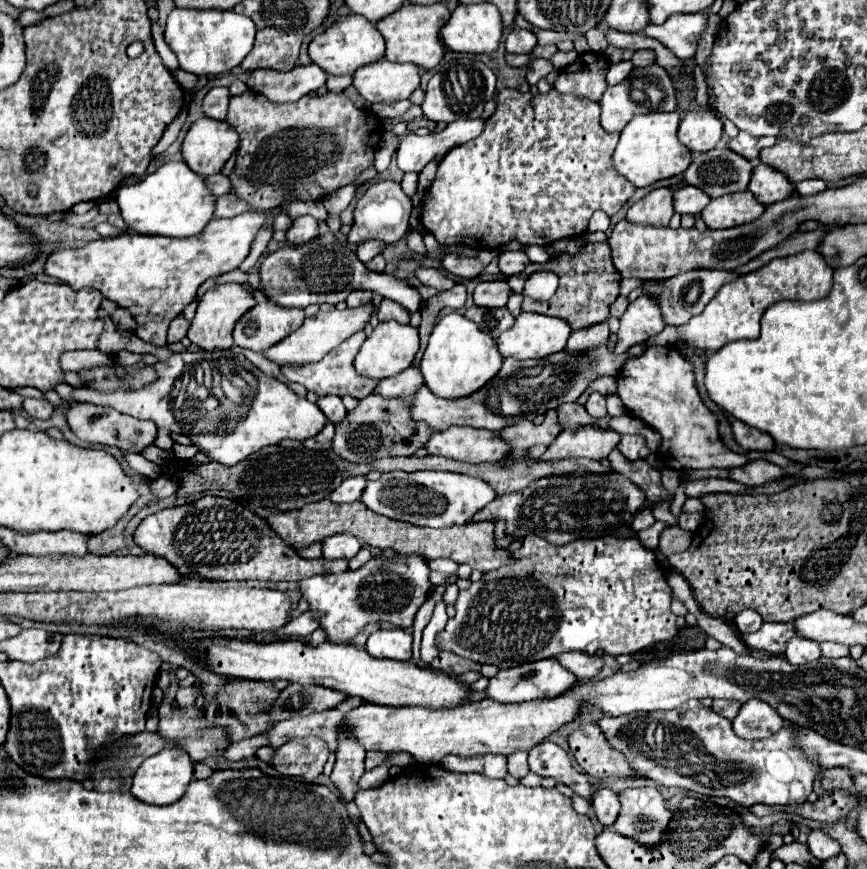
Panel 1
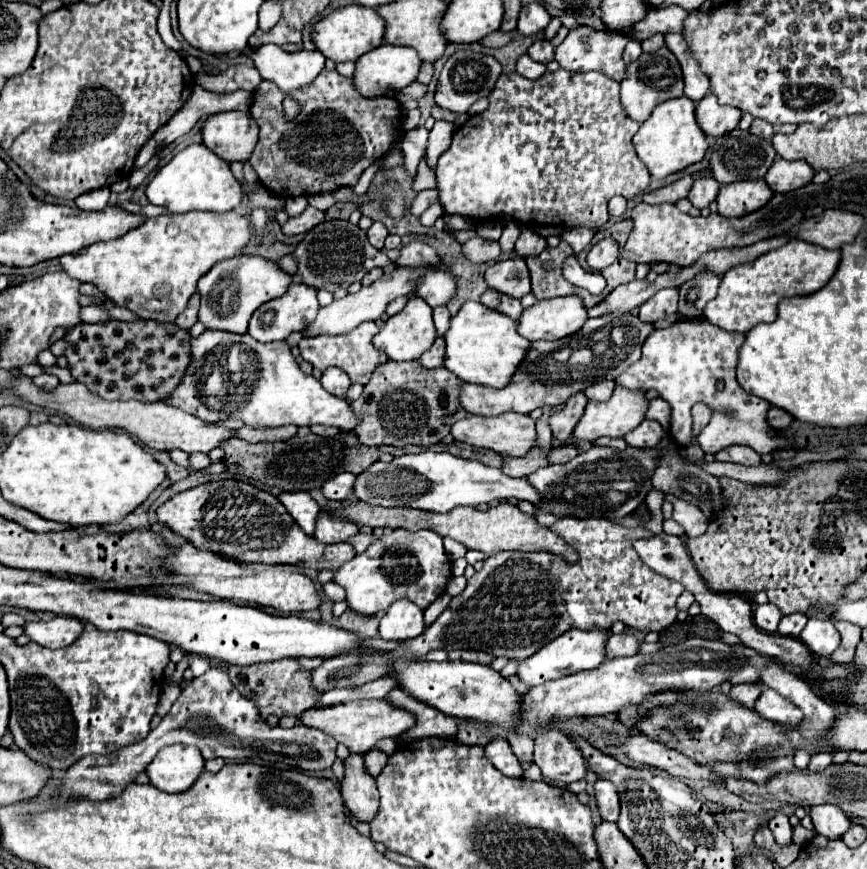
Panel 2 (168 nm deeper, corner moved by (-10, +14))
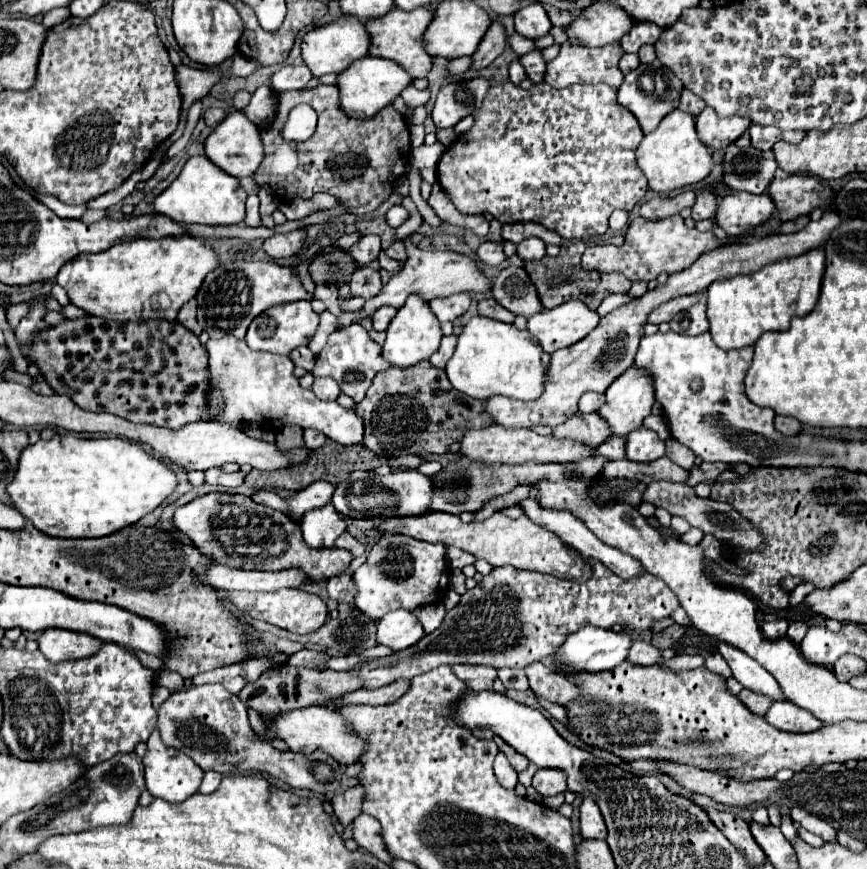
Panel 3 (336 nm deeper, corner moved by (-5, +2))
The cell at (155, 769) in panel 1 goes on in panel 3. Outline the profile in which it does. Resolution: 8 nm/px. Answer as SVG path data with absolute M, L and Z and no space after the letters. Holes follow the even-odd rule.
M154 730L148 738L148 752L144 756L144 772L146 772L146 788L154 798L162 798L170 804L180 804L182 800L190 798L198 792L202 782L202 768L181 750L168 748L160 742L160 732Z

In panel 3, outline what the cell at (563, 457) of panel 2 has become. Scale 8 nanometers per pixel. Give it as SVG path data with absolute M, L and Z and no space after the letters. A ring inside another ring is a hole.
M492 424L482 430L468 430L460 442L460 452L482 464L526 464L526 462L550 462L550 464L566 464L566 462L576 462L592 454L590 446L584 446L580 442L570 442L570 440L558 440L554 436L538 436L530 428L518 428L518 430L506 430L498 424Z

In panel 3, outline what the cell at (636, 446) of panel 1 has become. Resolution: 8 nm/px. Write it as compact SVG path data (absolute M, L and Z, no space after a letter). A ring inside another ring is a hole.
M638 428L626 436L626 458L632 462L652 462L664 454L664 442L656 432Z

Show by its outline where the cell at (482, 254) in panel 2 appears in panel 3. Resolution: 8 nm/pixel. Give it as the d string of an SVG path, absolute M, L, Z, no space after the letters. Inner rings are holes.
M482 242L480 248L476 250L476 256L486 266L498 266L506 258L502 252L502 244L496 244L496 242Z

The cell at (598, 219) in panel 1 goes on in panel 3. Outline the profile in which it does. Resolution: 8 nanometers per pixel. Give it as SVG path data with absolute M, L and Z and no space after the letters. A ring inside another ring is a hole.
M622 210L612 212L610 230L622 230L622 228L626 228L626 224L628 224L628 212L622 212Z

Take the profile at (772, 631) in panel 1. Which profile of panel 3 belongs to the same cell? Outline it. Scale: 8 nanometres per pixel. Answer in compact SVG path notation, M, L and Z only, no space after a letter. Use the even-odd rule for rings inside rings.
M792 622L792 624L790 624L790 628L788 628L786 638L788 638L788 640L792 640L794 644L800 644L800 642L802 642L802 638L804 638L804 634L806 634L806 630L808 630L808 626L806 626L804 622Z

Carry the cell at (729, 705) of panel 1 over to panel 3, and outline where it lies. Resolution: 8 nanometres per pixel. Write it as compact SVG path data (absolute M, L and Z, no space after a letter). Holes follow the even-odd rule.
M742 690L742 692L738 694L738 698L742 700L742 704L744 704L750 712L754 712L754 714L758 714L758 716L764 716L766 710L768 710L768 706L770 706L770 698L762 698L760 694L754 694L754 692L750 692L750 690Z

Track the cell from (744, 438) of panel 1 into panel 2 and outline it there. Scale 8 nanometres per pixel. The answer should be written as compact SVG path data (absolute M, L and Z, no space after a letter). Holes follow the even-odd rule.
M771 408L767 414L767 422L775 428L775 430L785 430L789 428L789 424L793 422L793 416L781 408Z

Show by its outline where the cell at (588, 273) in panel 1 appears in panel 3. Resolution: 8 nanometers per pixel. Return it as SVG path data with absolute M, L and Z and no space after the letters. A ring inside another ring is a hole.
M614 236L610 240L602 240L596 238L592 242L566 242L560 248L560 254L556 258L552 256L544 256L540 262L526 262L524 270L528 272L530 280L534 282L536 290L538 290L538 298L542 302L542 308L556 308L558 304L570 302L570 300L582 300L590 310L596 310L600 306L600 302L604 300L604 296L612 294L612 292L628 292L630 288L630 280L622 274L596 274L596 272L584 272L580 266L580 258L584 254L586 244L598 244L598 242L606 242L606 244L622 244L624 236ZM586 290L592 290L592 296L586 296Z

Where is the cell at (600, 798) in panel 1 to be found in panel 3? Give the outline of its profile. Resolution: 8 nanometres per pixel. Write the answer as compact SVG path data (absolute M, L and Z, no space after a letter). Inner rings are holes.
M584 798L582 806L580 806L580 834L588 840L590 838L596 838L596 840L606 838L604 818L600 814L598 804L594 804L592 798Z

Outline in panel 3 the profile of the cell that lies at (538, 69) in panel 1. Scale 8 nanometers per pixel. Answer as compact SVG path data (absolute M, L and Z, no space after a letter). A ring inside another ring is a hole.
M534 50L534 52L528 52L520 58L520 64L524 66L528 78L538 84L540 80L544 80L544 72L546 72L546 60L542 56L540 50Z

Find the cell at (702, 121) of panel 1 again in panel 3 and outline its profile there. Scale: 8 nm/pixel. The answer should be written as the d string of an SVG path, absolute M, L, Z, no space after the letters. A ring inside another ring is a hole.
M704 108L696 116L696 130L700 140L708 148L716 148L716 150L732 144L738 136L742 136L742 132L748 130L750 124L752 122L748 118L740 118L740 116L718 118L714 108Z

